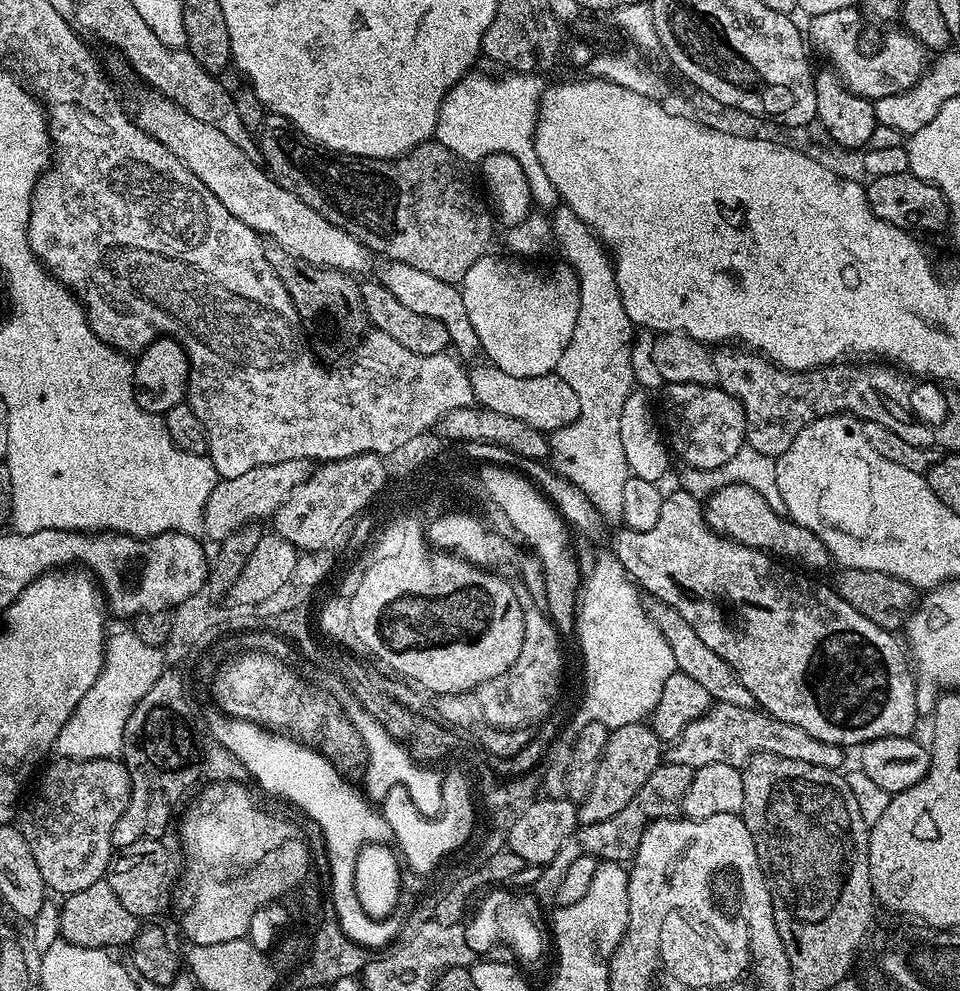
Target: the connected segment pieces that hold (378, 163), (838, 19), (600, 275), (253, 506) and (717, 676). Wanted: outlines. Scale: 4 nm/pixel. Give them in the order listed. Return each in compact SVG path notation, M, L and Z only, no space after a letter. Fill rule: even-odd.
M268 114L265 126L258 135L258 150L262 156L264 154L263 163L271 169L272 179L290 190L290 194L302 198L302 202L306 202L310 210L318 210L318 214L322 214L326 222L334 222L334 226L346 230L355 240L362 241L369 253L381 252L388 260L397 260L414 266L414 270L442 278L442 282L459 285L466 270L470 270L470 266L474 266L474 262L478 262L478 258L489 251L488 243L492 240L492 224L494 225L493 213L485 197L480 197L472 189L471 182L464 177L464 172L460 169L463 168L461 161L457 160L453 152L446 150L446 146L436 143L435 139L419 144L397 160L371 160L361 156L347 156L341 152L321 151L289 120Z
M856 6L827 11L811 17L812 25L806 28L806 36L811 47L816 47L832 63L829 64L831 71L854 94L875 102L890 98L890 94L902 94L910 90L910 86L917 84L922 74L927 72L930 52L909 32L899 30L886 33L876 53L864 53L860 49L860 20L862 21L862 12Z
M563 206L551 213L555 243L564 251L563 259L573 268L580 283L578 322L574 322L574 338L562 354L555 375L560 376L578 394L580 413L570 426L550 436L550 464L560 472L600 512L605 521L620 520L622 497L630 471L622 448L622 408L634 390L632 378L632 341L634 325L622 306L618 294L616 268L607 248L590 226Z
M290 458L290 462L278 462L270 466L258 466L254 470L246 470L246 474L238 474L238 478L229 480L221 479L210 494L204 511L204 531L205 537L209 536L213 542L225 540L228 536L233 536L239 528L245 528L247 524L264 522L264 519L275 517L276 511L282 504L306 482L314 471L313 461L303 460L302 458Z
M652 600L647 605L647 609L648 616L656 623L658 630L666 638L666 642L670 642L670 650L674 650L674 660L679 671L690 674L690 678L695 678L706 689L706 694L712 696L715 703L753 707L754 701L750 690L742 686L738 674L734 674L732 667L718 654L714 654L714 650L710 650L710 646L706 646L706 642L702 642L698 634L694 634L690 622L686 622L686 618L678 614L678 610L666 606L661 600Z

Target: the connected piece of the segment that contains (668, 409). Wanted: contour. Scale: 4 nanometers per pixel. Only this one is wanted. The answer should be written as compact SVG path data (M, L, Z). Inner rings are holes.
M665 384L663 419L668 419L668 428L672 431L673 440L670 448L689 468L714 470L721 468L740 448L745 447L748 435L746 414L738 402L719 386L703 384Z

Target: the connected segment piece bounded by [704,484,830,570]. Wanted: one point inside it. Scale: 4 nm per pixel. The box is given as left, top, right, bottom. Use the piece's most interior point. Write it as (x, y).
(737, 511)

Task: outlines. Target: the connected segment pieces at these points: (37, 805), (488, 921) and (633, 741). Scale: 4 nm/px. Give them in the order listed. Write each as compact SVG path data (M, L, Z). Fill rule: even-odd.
M56 758L43 772L32 808L25 810L21 820L19 817L18 827L34 854L34 862L38 862L46 888L61 892L65 898L105 879L114 855L114 822L122 818L122 810L130 802L130 774L128 767L116 758Z
M506 888L487 891L472 918L462 930L469 953L477 956L487 955L496 944L506 942L515 956L526 966L536 965L546 950L546 936L530 914L527 906Z
M647 723L627 724L611 729L608 733L606 750L600 759L598 774L586 794L586 798L579 801L578 820L580 824L606 822L606 818L614 818L618 810L624 809L646 786L646 778L654 774L654 770L662 763L662 741L656 737L656 732Z

